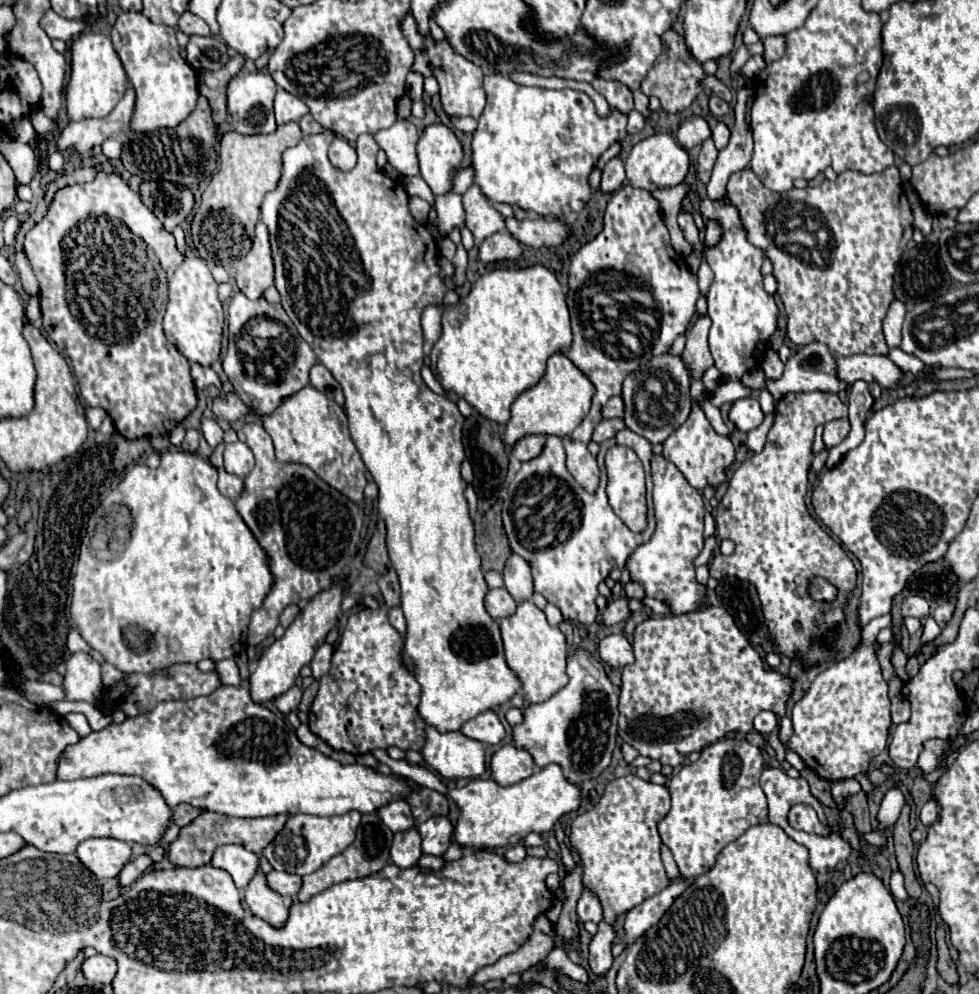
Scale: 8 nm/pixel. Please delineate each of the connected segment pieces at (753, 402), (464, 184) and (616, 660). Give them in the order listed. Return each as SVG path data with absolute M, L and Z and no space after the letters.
M740 398L732 404L732 408L728 412L728 418L730 418L730 422L734 422L734 426L738 430L750 432L752 428L762 424L764 414L762 414L756 398Z
M466 168L464 172L458 172L452 178L452 192L454 194L462 194L466 192L466 188L472 184L472 168Z
M610 634L604 640L600 640L600 658L608 662L610 666L626 666L634 662L632 644L626 640L624 634Z

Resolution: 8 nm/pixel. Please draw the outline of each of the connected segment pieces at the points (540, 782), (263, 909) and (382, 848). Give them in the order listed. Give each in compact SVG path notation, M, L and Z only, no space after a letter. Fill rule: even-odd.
M385 750L372 751L373 756L381 763L390 767L393 773L407 778L412 778L417 784L436 790L449 798L460 808L460 818L456 824L454 840L462 846L486 846L486 848L502 848L514 846L526 838L530 832L550 832L554 824L570 812L580 808L580 786L572 784L558 764L548 764L534 772L532 776L510 784L500 786L492 778L490 780L472 780L470 786L450 789L444 785L439 776L431 770L418 764L410 764L406 760L394 760Z
M258 870L244 890L246 890L246 904L256 916L260 916L262 920L270 922L276 928L284 926L288 910L292 906L292 898L272 892L272 888L268 888L264 872Z
M364 814L358 826L358 838L356 842L352 842L342 854L334 856L330 862L326 862L320 870L304 876L298 900L310 900L314 894L320 894L322 890L326 890L328 886L334 886L338 882L346 882L346 880L358 880L364 876L372 876L376 872L380 872L380 868L384 868L390 862L390 844L392 844L392 830L388 826L384 826L384 822L378 818L378 814Z

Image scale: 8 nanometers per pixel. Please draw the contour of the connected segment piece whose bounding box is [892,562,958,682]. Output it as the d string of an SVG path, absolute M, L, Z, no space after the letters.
M930 562L924 568L920 568L914 576L908 578L906 588L894 598L892 602L892 634L894 634L894 652L892 652L892 666L896 668L898 676L906 682L906 660L908 656L900 650L900 604L908 596L924 596L932 602L944 602L954 600L958 592L958 578L950 568L946 568L942 562Z

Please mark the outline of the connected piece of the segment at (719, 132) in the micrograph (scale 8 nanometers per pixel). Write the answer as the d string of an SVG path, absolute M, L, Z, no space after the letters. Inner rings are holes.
M720 120L720 122L716 124L716 128L712 130L712 138L714 138L714 144L716 144L718 150L722 150L722 148L728 144L730 130L728 130L728 126L726 126L722 120Z

